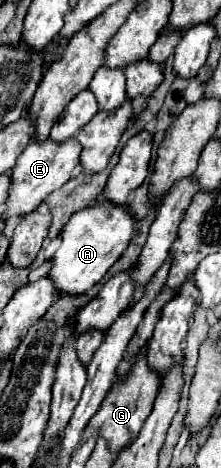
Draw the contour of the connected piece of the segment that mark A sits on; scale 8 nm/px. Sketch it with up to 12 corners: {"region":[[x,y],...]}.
{"region":[[101,198],[61,230],[47,278],[85,294],[135,232],[127,208]]}

